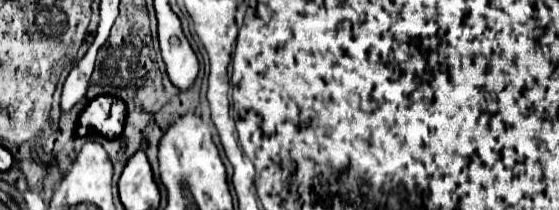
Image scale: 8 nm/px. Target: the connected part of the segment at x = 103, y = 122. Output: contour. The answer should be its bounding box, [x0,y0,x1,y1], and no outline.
[81,97,125,139]

